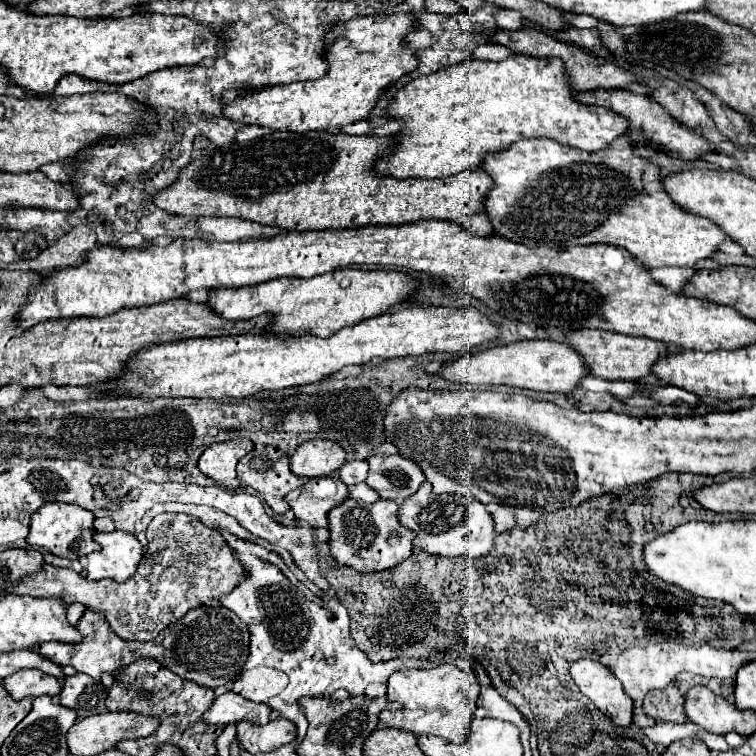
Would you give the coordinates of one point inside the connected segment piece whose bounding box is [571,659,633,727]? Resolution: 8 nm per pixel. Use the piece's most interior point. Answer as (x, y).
(594, 679)

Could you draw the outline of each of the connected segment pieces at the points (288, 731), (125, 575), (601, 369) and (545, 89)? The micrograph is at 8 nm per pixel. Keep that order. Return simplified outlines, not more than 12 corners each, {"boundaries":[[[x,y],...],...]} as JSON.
{"boundaries":[[[289,719],[235,723],[251,753],[273,751],[297,735]],[[125,531],[95,533],[87,577],[127,581],[143,547]],[[577,329],[575,347],[601,379],[637,381],[667,357],[647,337]],[[469,57],[411,79],[375,171],[437,179],[525,137],[609,147],[629,121],[559,59]]]}

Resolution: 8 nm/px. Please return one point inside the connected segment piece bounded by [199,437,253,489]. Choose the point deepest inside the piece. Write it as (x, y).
(218, 461)

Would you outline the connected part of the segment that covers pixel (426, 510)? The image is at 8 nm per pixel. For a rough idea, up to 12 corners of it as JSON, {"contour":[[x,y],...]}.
{"contour":[[425,481],[399,507],[413,549],[483,557],[493,517],[475,497]]}

